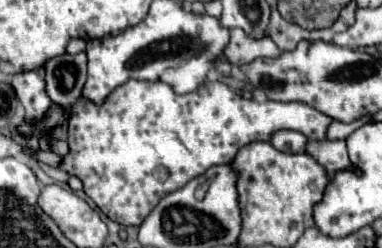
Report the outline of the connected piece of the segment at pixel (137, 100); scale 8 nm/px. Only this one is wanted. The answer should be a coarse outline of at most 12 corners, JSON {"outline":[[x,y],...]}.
{"outline":[[134,78],[78,98],[60,170],[110,220],[280,128],[326,140],[302,102]]}

